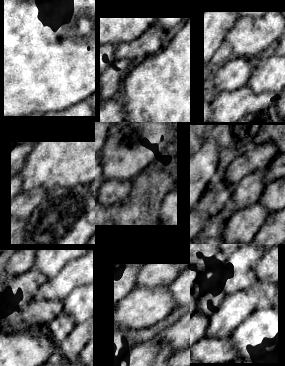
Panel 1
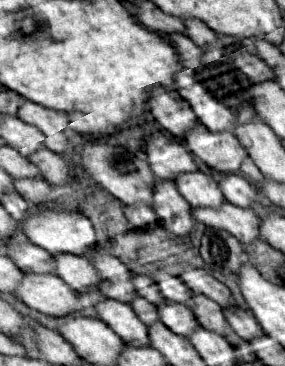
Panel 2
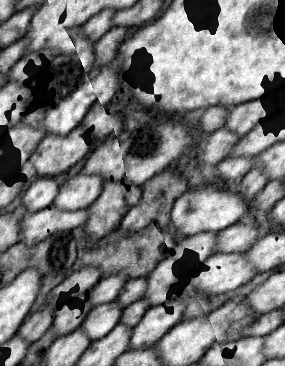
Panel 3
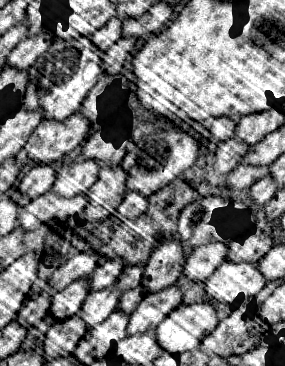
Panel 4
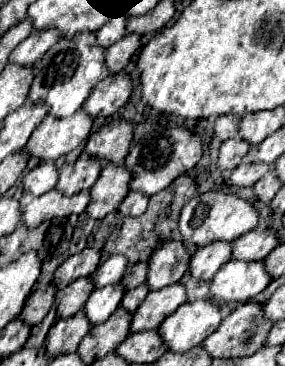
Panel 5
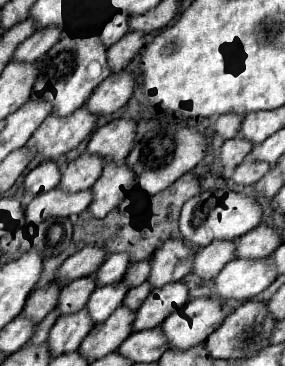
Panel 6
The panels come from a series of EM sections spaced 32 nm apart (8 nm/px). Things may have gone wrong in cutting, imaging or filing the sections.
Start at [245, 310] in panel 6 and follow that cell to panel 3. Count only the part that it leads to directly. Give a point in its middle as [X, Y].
[227, 322]

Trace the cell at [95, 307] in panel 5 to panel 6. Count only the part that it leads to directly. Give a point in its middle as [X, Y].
[105, 300]

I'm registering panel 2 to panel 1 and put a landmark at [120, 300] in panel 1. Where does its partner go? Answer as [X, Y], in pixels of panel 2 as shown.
[74, 288]

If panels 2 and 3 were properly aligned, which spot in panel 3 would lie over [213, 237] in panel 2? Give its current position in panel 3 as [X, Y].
[63, 242]

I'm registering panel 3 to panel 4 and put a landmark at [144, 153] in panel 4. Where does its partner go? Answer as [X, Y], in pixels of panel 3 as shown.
[138, 141]

